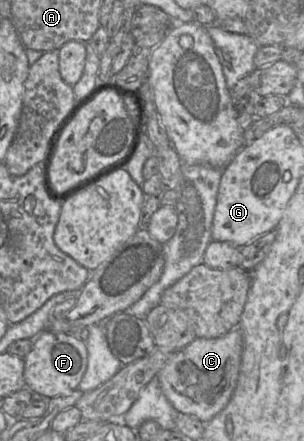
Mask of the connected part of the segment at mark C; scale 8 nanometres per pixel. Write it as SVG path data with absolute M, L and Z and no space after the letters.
M239 328L216 338L196 337L171 355L156 378L163 394L178 413L190 415L205 424L229 403L239 378L242 351L243 336Z

